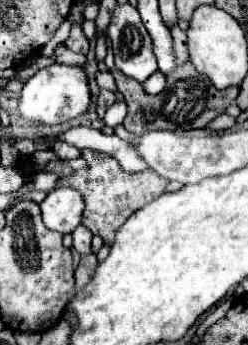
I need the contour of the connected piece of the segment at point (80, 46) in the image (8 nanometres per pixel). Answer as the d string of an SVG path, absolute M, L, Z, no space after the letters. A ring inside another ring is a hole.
M74 24L72 26L72 32L70 32L70 38L66 40L66 46L70 50L74 50L74 52L88 54L88 38L82 32L82 24Z

